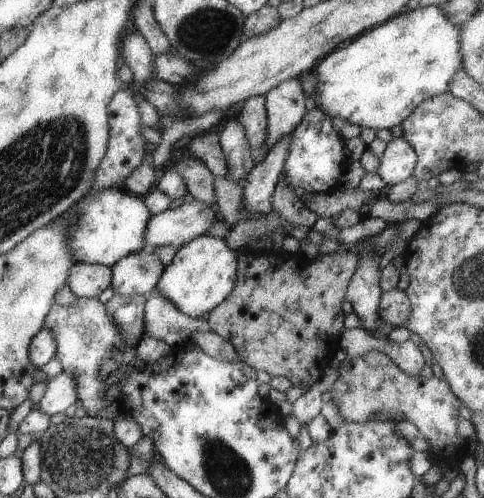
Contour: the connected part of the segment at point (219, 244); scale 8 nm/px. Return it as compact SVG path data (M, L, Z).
M206 234L194 237L176 252L171 264L166 265L155 290L166 300L177 306L177 309L186 316L200 319L216 308L234 288L237 279L237 254L224 239L211 237Z

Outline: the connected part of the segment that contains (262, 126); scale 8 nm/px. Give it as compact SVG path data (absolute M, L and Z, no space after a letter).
M262 95L247 98L238 116L233 116L243 126L253 161L259 163L268 154L265 149L267 137L267 114L265 97Z

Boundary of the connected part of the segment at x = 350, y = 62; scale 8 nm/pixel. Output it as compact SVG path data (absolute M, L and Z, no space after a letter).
M430 5L414 10L403 10L384 24L372 27L346 44L336 47L312 70L315 75L315 91L310 106L318 107L331 119L342 117L360 128L389 130L401 124L407 116L426 99L449 90L449 84L462 69L461 26L446 18L440 7Z

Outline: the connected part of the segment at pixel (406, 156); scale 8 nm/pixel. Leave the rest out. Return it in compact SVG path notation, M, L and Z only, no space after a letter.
M402 136L394 137L380 155L375 173L391 187L412 177L416 163L417 154L412 145Z

